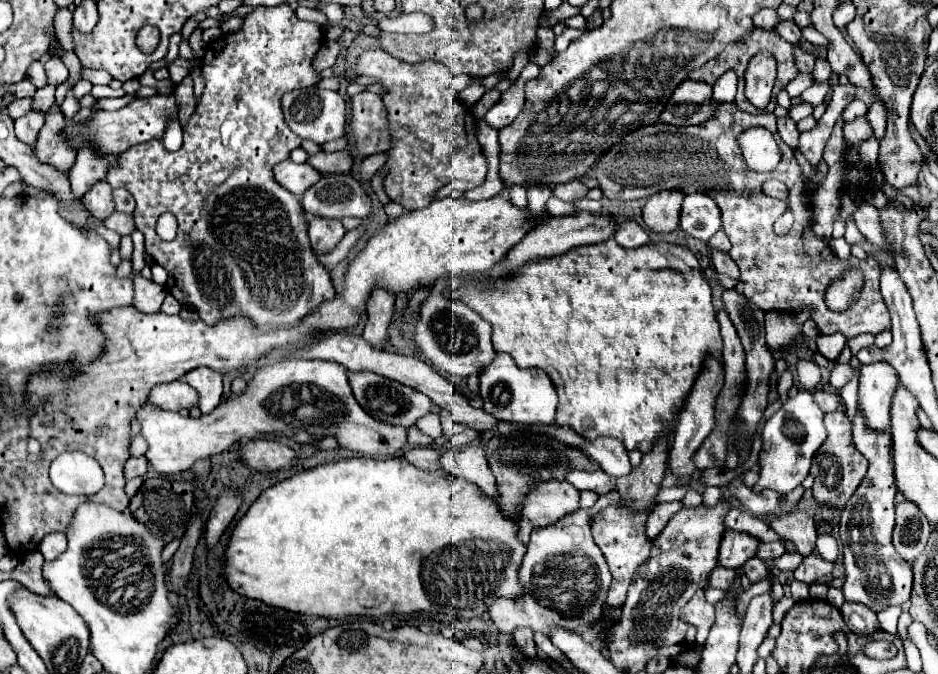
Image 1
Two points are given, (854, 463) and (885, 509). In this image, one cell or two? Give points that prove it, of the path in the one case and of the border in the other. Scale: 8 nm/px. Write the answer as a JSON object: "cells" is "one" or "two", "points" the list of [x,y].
{"cells":"two","points":[[843,510],[848,504],[849,498],[857,491],[861,480],[863,480],[868,470],[866,458],[855,448],[852,437],[852,423]]}

